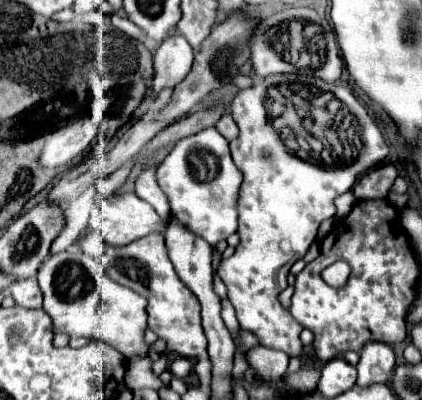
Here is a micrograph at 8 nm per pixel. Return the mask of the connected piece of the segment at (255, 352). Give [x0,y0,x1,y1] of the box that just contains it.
[246,346,290,378]

